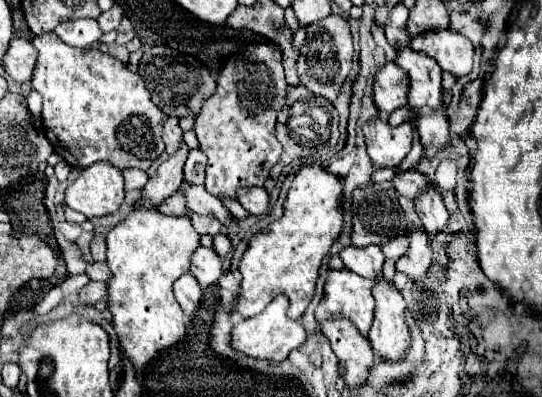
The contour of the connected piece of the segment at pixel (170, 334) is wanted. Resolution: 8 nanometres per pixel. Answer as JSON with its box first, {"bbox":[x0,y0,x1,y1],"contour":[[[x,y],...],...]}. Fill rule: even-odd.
{"bbox":[106,209,200,377],"contour":[[[136,209],[130,211],[130,215],[106,235],[106,245],[108,245],[108,267],[112,271],[112,277],[106,281],[108,291],[106,309],[112,317],[112,327],[118,335],[122,359],[132,363],[136,377],[142,377],[148,363],[154,361],[160,351],[170,349],[172,345],[176,345],[186,337],[186,317],[174,299],[172,285],[180,275],[190,271],[192,263],[190,259],[196,247],[200,245],[200,235],[192,229],[190,217],[168,217],[160,211]]]}

